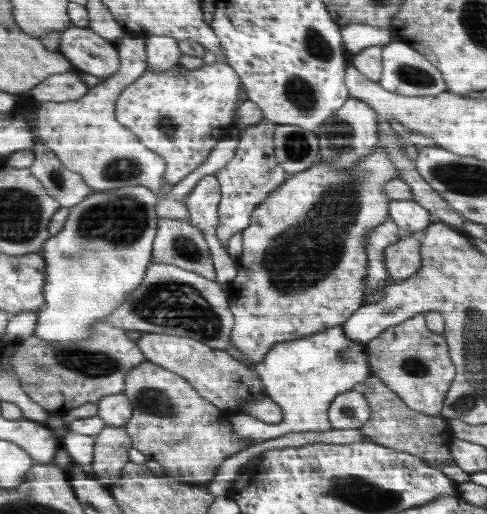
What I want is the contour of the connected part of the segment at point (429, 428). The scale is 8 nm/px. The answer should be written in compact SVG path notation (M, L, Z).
M375 374L367 377L358 388L370 402L372 409L369 422L358 430L365 441L393 448L400 452L413 453L414 456L421 457L428 465L441 470L445 476L460 485L471 482L470 474L459 468L453 453L450 452L450 445L455 437L447 418L440 414L429 416L427 413L415 411L406 404L406 401L398 393L387 387L381 377L377 377Z

